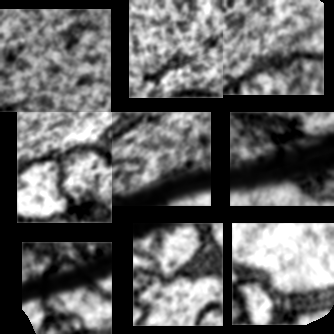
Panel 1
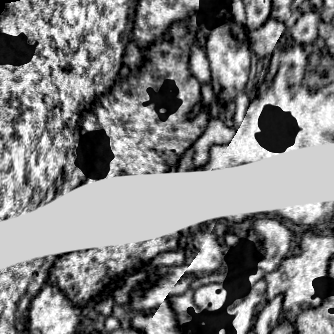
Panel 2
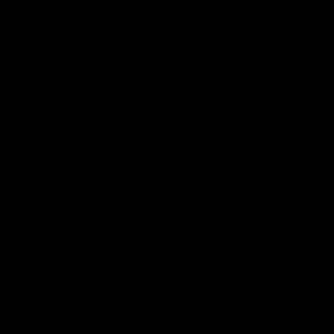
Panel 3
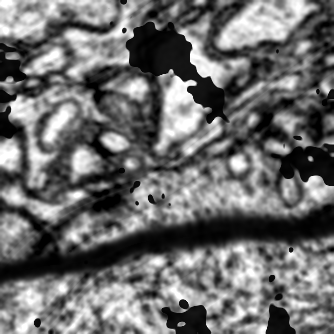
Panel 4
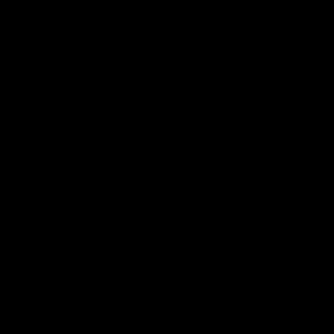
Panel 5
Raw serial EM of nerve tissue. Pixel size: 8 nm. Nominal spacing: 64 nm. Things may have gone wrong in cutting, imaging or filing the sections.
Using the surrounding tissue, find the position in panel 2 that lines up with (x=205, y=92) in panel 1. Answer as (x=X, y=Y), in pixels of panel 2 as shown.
(x=95, y=99)

